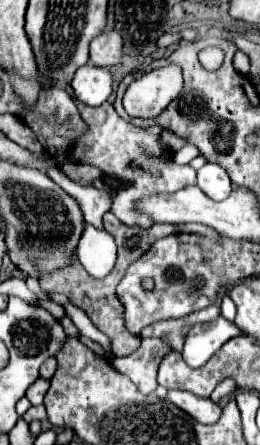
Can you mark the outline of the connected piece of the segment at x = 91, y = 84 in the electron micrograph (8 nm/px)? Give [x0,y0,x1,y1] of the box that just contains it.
[71,63,113,105]

